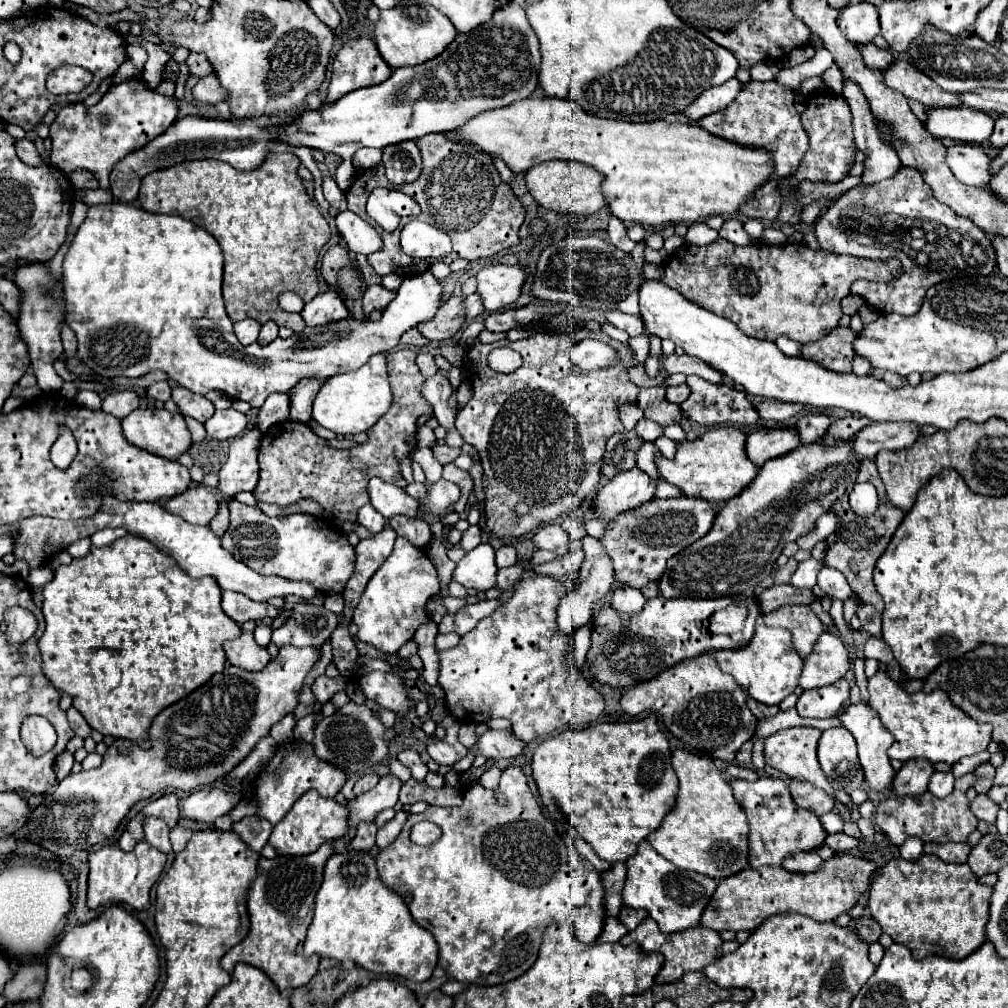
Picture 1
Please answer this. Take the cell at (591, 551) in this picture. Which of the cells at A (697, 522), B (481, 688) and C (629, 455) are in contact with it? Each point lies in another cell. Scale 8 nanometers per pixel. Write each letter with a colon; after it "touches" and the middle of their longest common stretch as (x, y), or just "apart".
A: touches (610, 561)
B: touches (556, 618)
C: apart

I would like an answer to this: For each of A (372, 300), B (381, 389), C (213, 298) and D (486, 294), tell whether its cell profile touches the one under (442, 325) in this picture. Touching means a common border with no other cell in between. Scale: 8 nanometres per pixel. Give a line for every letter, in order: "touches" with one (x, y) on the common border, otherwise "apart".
A: apart
B: apart
C: touches (433, 317)
D: apart

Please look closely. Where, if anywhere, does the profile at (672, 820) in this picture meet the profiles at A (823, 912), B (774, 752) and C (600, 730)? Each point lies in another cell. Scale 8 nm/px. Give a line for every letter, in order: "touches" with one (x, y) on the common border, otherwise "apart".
A: touches (732, 874)
B: apart
C: touches (674, 796)

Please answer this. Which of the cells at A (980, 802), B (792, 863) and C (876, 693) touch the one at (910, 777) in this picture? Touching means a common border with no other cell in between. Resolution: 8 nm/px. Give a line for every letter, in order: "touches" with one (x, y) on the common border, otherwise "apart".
A: apart
B: apart
C: touches (919, 758)

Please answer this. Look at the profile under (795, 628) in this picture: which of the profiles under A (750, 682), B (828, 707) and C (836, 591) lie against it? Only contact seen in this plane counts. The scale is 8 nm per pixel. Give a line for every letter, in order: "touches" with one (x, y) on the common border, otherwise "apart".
A: touches (790, 636)
B: apart
C: apart

